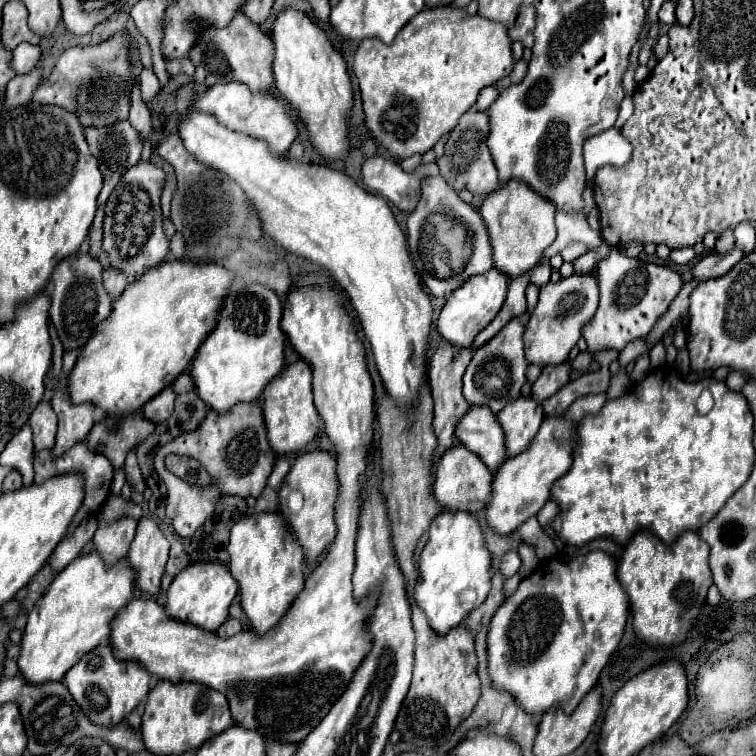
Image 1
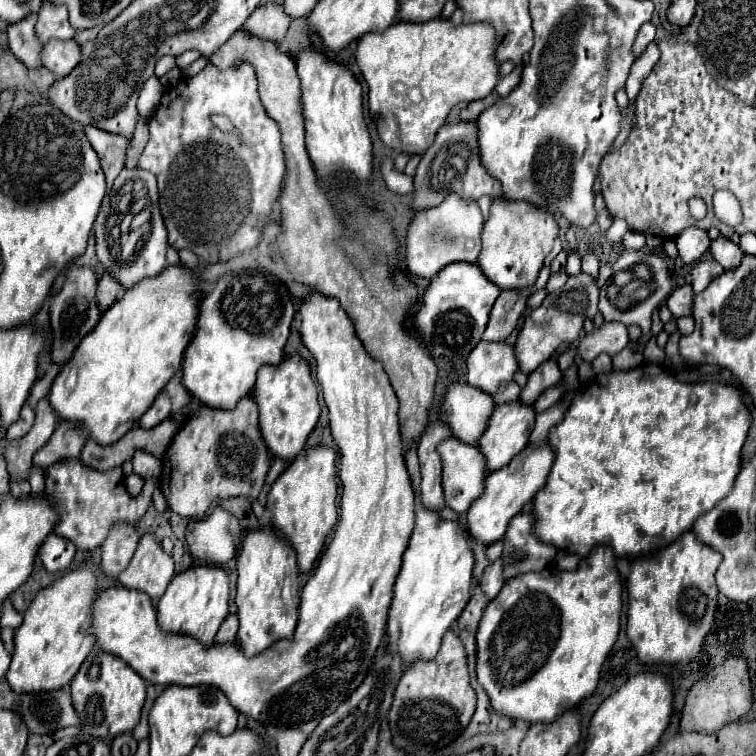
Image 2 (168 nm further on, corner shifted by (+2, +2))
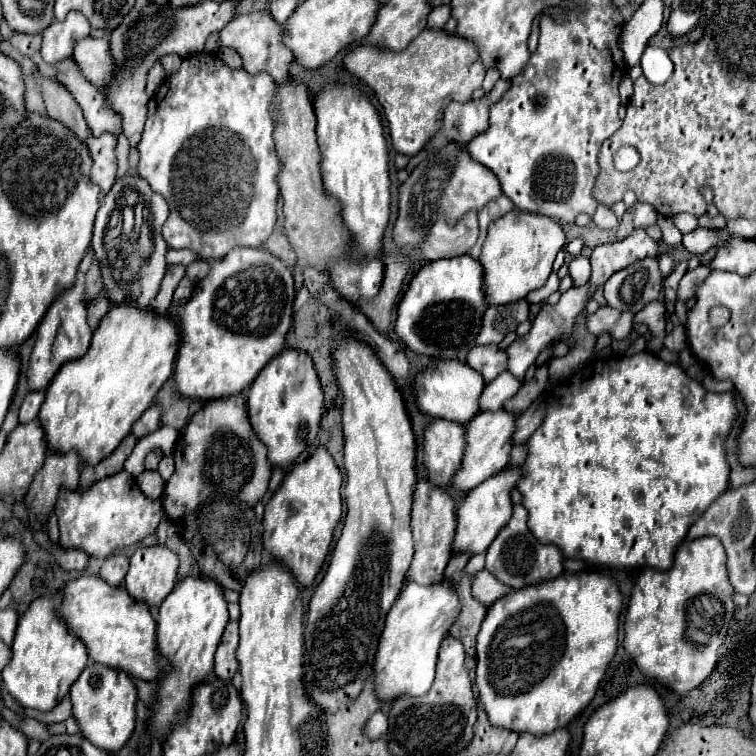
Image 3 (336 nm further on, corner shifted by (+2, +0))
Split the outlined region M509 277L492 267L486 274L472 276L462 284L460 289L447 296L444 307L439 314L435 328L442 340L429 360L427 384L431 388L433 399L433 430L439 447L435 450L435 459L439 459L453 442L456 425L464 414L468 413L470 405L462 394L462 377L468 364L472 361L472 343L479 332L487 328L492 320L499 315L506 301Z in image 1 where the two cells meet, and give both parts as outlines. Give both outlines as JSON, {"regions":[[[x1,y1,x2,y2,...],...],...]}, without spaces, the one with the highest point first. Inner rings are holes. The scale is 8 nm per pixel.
{"regions":[[[492,267,486,274,472,276,462,284,460,289,447,296,444,307,439,314,435,328,442,339,459,348,471,348,479,332,487,328,499,315,506,301,509,277]],[[442,339,434,352,434,356,429,360,427,371,427,384,431,388,433,399,433,430,437,438,439,447,435,450,435,459,439,459,444,451,449,449,453,442,456,425,464,414,468,413,470,405,462,394,462,377,468,364,472,361,473,349,459,348]]]}

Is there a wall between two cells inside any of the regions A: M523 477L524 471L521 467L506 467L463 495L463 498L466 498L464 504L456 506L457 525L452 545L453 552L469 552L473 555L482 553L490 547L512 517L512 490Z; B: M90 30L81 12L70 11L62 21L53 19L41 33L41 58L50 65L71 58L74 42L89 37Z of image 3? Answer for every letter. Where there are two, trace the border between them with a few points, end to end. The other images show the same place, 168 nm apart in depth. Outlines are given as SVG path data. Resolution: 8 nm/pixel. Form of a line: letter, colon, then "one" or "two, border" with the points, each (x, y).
A: one
B: one

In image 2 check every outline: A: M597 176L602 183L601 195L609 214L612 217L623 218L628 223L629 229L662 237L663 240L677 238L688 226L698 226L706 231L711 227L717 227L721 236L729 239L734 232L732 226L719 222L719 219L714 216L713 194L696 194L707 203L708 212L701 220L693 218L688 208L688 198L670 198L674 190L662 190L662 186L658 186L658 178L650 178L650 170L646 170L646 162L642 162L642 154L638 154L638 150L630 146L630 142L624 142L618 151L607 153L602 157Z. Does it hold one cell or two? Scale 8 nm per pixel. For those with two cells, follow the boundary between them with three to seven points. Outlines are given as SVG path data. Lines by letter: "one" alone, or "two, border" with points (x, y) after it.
A: one

